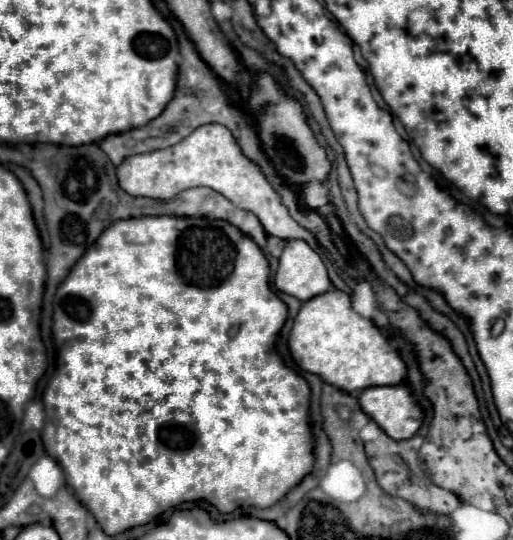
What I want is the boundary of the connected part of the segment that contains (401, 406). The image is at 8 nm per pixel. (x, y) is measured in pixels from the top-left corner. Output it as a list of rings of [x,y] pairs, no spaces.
[[[405,385],[365,389],[359,395],[359,405],[395,441],[413,437],[421,427],[421,409]]]

